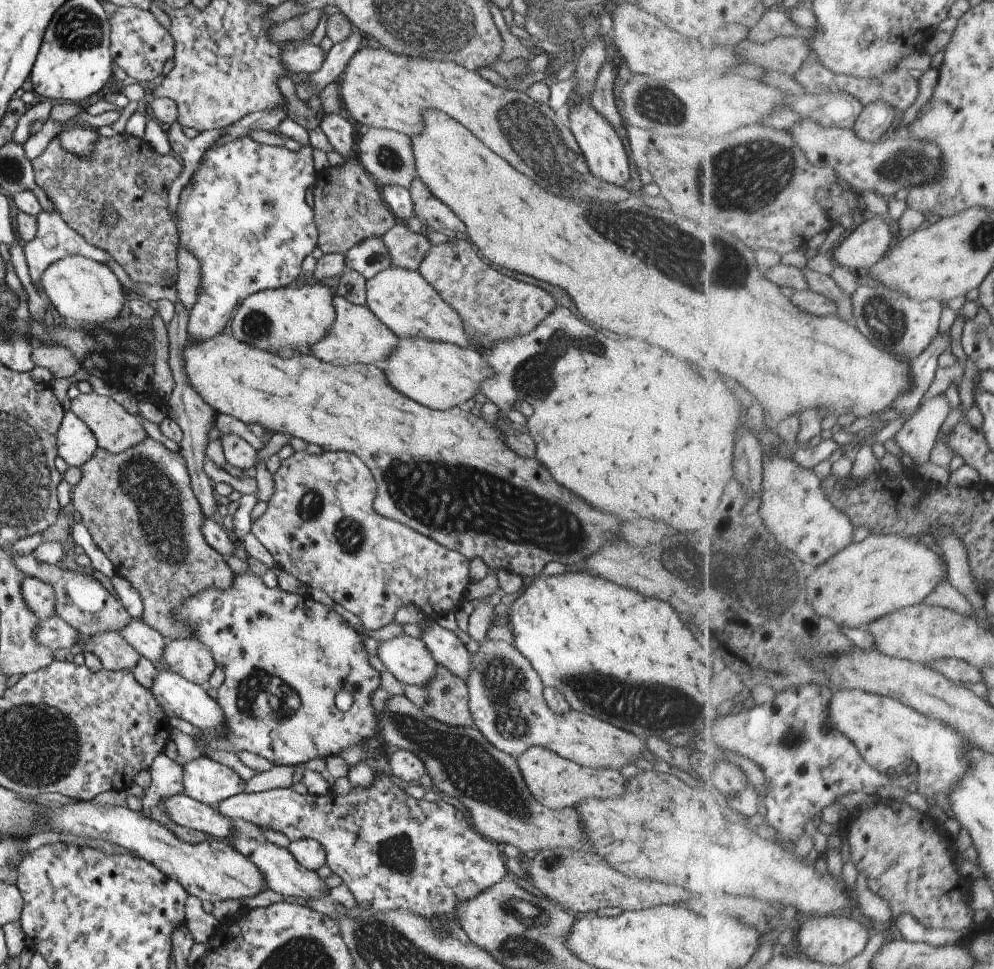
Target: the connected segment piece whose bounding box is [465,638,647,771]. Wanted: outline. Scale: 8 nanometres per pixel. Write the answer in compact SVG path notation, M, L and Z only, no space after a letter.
M485 638L475 654L471 655L471 668L465 681L468 694L468 709L474 727L496 749L517 758L529 747L549 749L561 758L575 765L592 769L619 770L625 764L632 764L636 758L641 758L641 752L647 749L645 742L638 736L593 718L587 713L570 710L562 715L556 715L542 697L542 682L538 674L531 668L529 661L512 645L505 641L490 641Z

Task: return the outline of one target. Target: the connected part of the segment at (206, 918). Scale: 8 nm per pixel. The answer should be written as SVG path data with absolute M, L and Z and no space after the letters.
M193 895L184 900L184 922L186 929L191 933L194 942L207 945L207 940L213 936L219 922L201 909L201 901Z

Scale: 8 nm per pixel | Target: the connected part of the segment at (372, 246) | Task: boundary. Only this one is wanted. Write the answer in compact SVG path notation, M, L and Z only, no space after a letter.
M369 237L354 244L344 253L344 263L347 269L355 270L365 279L379 274L392 264L381 237Z

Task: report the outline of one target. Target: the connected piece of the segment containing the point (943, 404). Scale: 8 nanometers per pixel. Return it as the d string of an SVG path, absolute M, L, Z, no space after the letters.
M944 395L929 398L895 434L896 444L908 453L918 466L925 464L937 442L939 430L950 412L949 400Z

